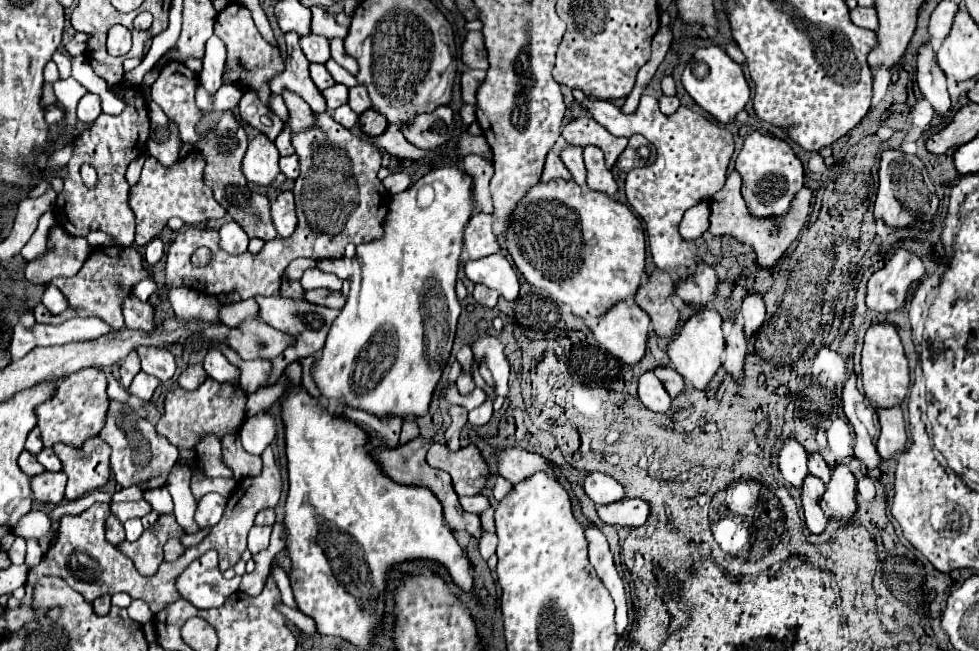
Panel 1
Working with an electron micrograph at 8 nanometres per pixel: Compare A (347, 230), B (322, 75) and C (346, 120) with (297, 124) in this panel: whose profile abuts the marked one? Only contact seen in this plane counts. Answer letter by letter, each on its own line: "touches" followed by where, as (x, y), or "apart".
A: touches (306, 128)
B: apart
C: apart

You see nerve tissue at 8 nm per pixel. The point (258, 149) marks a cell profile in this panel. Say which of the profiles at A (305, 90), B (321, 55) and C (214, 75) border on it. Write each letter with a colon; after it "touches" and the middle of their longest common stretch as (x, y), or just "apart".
A: apart
B: apart
C: apart

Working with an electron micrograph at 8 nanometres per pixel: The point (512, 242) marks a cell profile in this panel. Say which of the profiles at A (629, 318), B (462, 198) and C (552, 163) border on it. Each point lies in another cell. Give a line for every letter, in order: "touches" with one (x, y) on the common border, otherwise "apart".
A: touches (609, 308)
B: apart
C: touches (556, 178)

